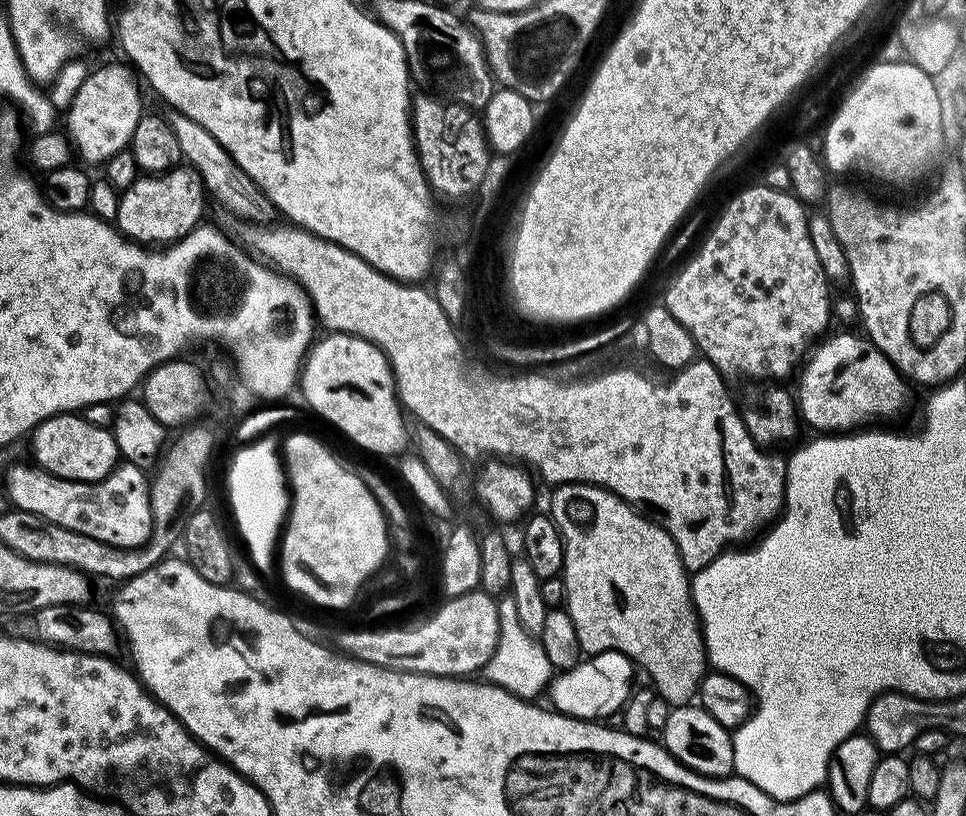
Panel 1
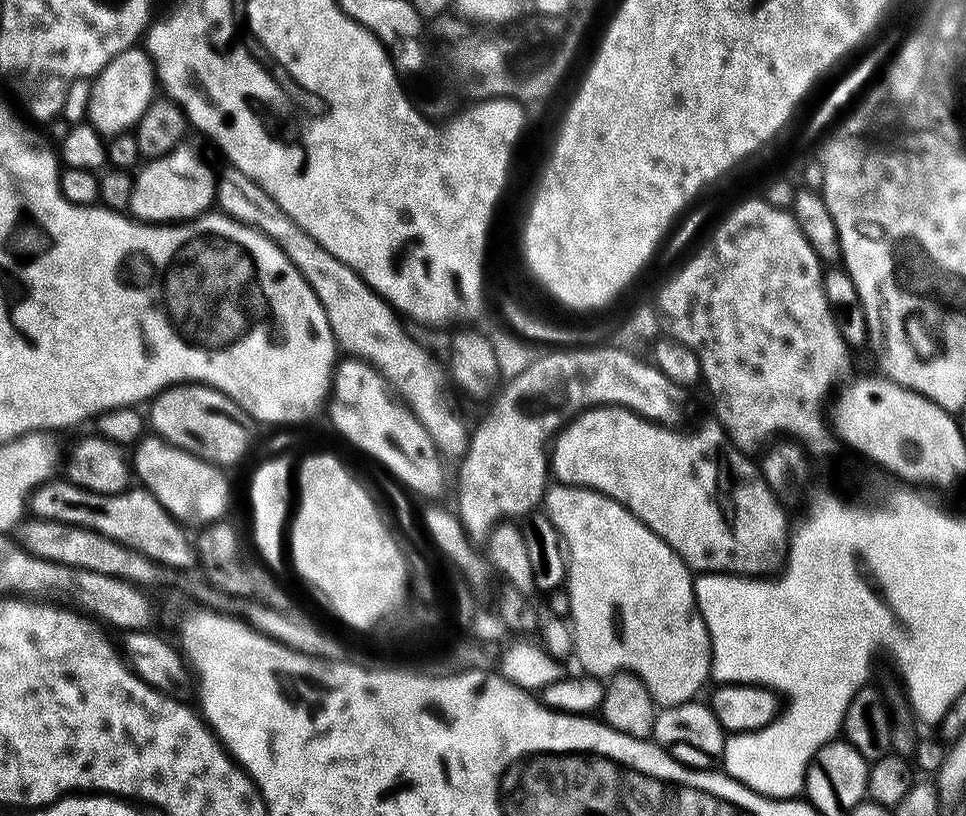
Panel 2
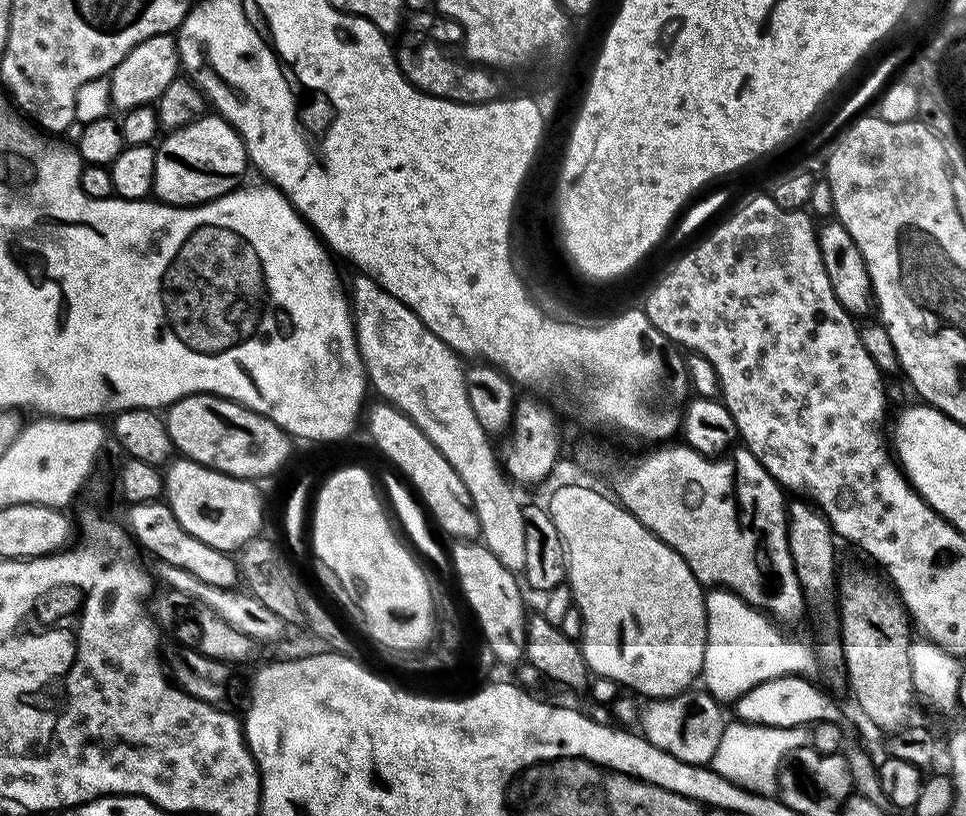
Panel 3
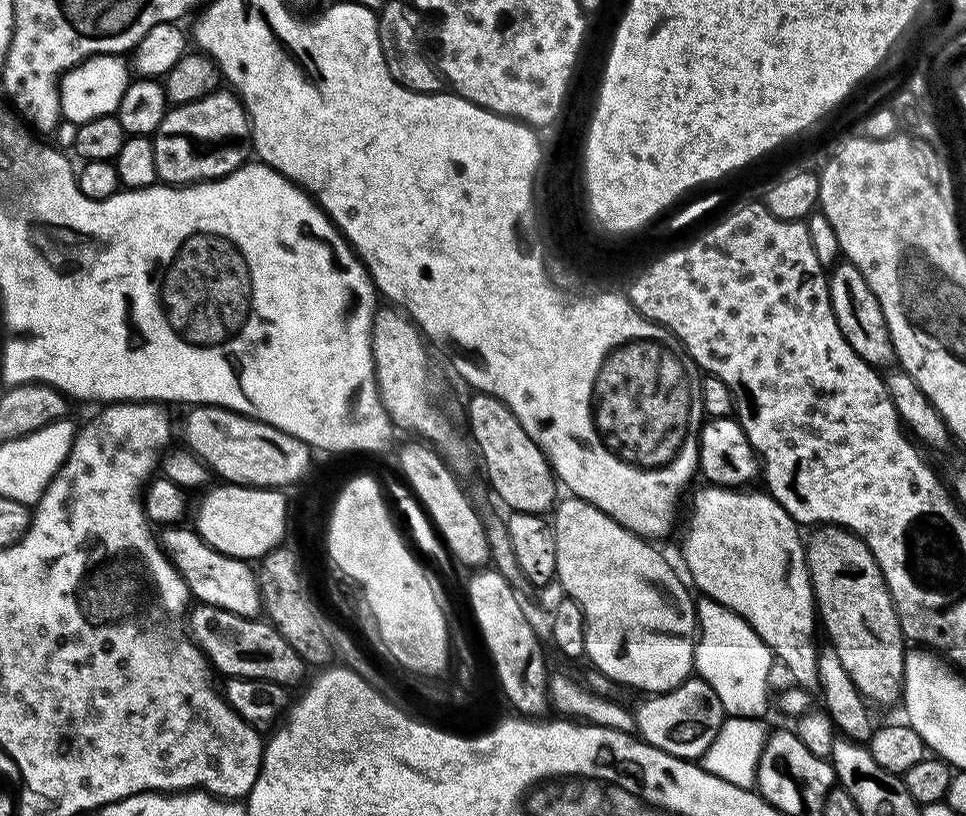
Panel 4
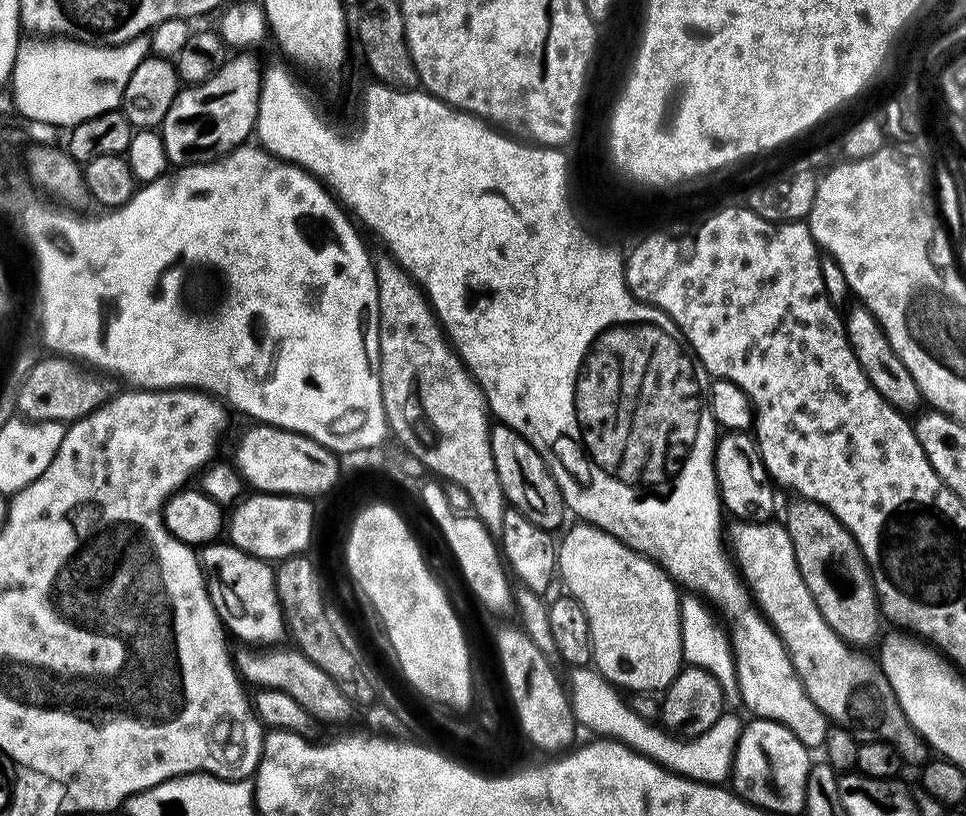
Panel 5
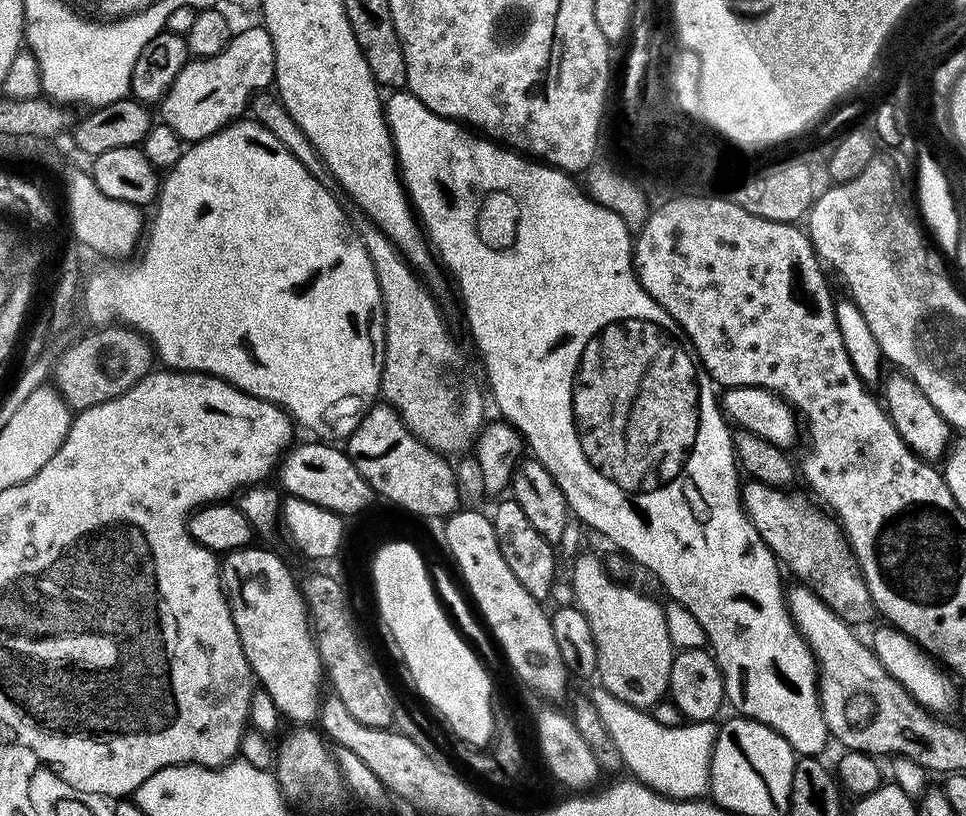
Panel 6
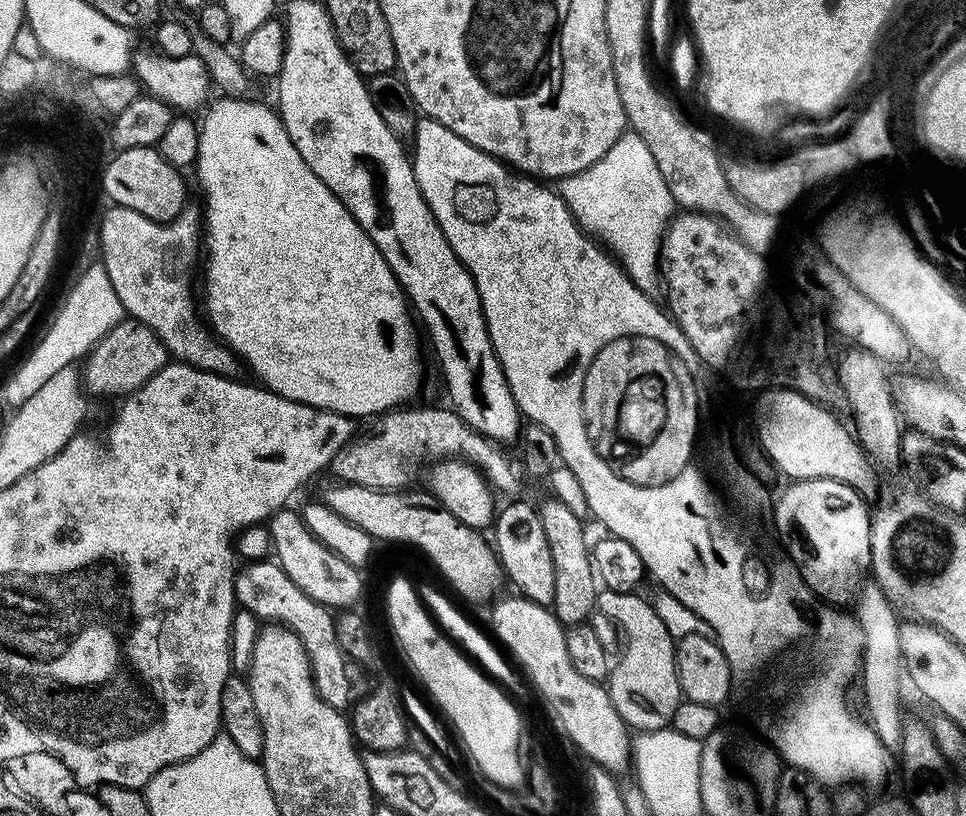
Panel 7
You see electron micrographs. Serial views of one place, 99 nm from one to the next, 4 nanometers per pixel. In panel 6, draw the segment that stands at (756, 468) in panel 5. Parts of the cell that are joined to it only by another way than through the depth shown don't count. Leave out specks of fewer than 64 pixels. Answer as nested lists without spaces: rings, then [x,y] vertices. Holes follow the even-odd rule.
[[[748,480],[741,487],[741,504],[751,524],[777,559],[799,577],[814,585],[821,601],[849,626],[857,626],[875,615],[863,572],[848,546],[839,523],[826,524],[827,515],[810,510],[809,502],[798,494],[774,488],[759,480]]]

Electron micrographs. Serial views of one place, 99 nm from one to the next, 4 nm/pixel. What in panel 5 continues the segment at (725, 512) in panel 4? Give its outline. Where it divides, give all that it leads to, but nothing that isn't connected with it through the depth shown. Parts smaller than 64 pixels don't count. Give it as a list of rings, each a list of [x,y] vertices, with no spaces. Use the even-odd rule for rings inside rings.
[[[740,522],[736,524],[737,528],[733,532],[731,529],[730,536],[731,539],[732,536],[736,539],[734,556],[738,561],[739,571],[751,589],[756,603],[762,609],[764,618],[772,625],[777,636],[783,642],[804,689],[833,725],[840,725],[851,730],[859,739],[866,742],[885,741],[891,744],[905,765],[918,768],[926,764],[930,758],[930,749],[905,718],[893,687],[890,686],[879,663],[873,657],[871,659],[864,655],[863,651],[851,648],[851,645],[843,641],[828,626],[814,602],[804,578],[799,574],[798,562],[792,555],[791,539],[788,537],[785,525],[780,522],[774,523]]]

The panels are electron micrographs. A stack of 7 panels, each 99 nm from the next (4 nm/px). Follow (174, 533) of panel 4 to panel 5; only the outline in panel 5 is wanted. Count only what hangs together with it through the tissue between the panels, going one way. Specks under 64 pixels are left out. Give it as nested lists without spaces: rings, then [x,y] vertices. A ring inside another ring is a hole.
[[[215,542],[205,544],[198,552],[200,562],[204,565],[204,576],[208,580],[210,602],[214,602],[214,610],[220,615],[220,621],[233,637],[240,639],[244,646],[276,646],[285,639],[286,625],[284,611],[278,602],[276,589],[276,574],[273,565],[267,560],[259,560],[241,548],[234,547],[230,542]]]

